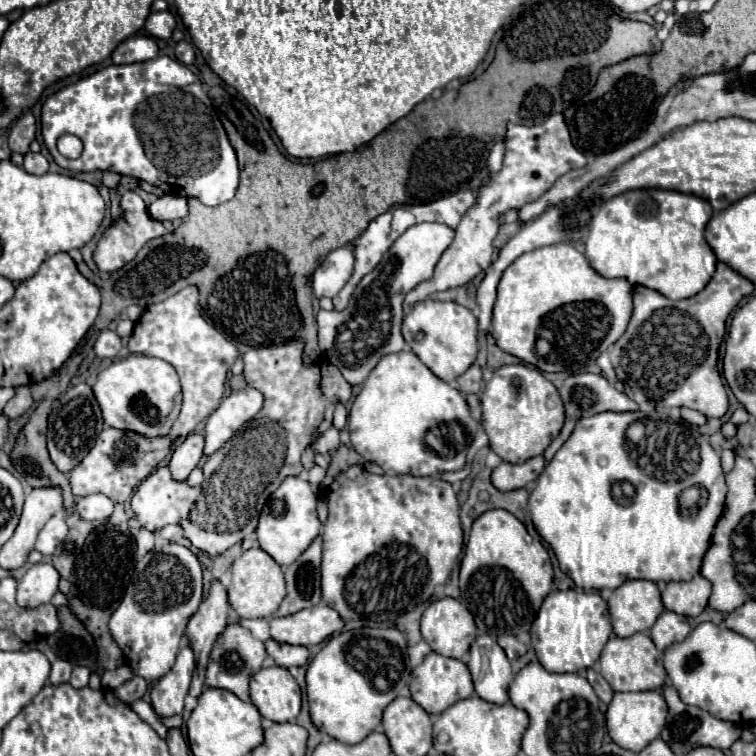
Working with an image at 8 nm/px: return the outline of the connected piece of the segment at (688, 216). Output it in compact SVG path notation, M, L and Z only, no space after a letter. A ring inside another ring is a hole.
M634 189L604 201L592 215L586 235L586 257L606 279L624 277L668 299L700 293L716 271L716 255L704 239L712 207L706 199L668 189Z

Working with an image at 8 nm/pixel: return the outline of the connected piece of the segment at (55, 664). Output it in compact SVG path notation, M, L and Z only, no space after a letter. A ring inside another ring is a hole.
M52 657L52 671L50 671L50 683L58 685L58 683L68 683L70 675L72 675L72 663L60 657Z

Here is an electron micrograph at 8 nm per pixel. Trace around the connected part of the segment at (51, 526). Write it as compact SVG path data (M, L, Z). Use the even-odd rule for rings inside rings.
M60 513L52 515L38 533L36 551L40 551L42 555L52 555L54 549L64 541L66 533L68 533L68 527L66 527L64 515L60 515Z

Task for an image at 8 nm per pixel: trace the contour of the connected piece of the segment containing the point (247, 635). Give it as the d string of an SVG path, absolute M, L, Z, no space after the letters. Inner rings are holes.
M238 623L228 625L224 629L224 633L218 637L218 641L216 641L216 645L214 645L212 653L210 653L210 663L208 663L208 669L206 669L206 685L232 691L242 701L250 701L248 681L262 667L264 659L266 659L264 643L254 639L250 629L246 629L246 627L238 625Z

